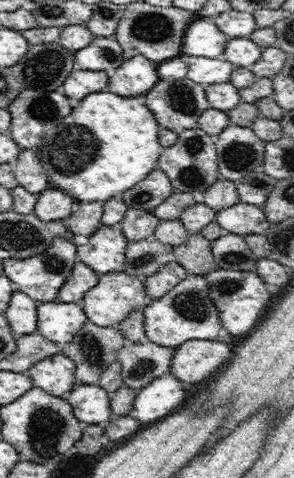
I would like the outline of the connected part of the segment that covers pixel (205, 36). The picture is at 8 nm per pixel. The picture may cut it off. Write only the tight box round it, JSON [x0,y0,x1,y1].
[183,18,228,59]

